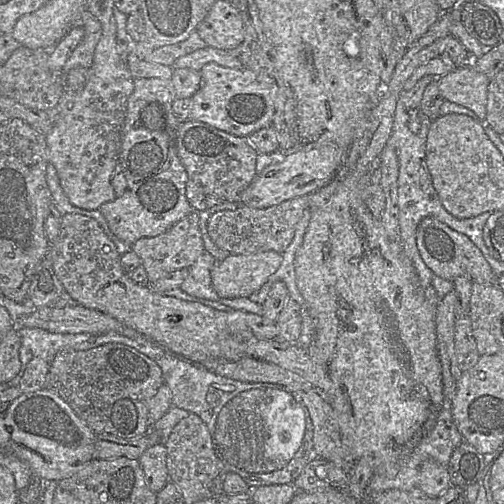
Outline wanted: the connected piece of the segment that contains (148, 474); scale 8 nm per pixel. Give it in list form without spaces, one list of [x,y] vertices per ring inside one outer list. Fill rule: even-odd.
[[[163,443],[150,446],[141,454],[139,462],[149,489],[154,493],[161,491],[169,481],[166,446]]]

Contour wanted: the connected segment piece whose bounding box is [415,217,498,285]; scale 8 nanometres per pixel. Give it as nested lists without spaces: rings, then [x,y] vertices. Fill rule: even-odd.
[[[425,217],[418,224],[415,237],[421,258],[435,275],[451,282],[456,277],[467,276],[478,284],[496,284],[498,276],[493,272],[481,250],[468,236],[451,229],[433,217]]]

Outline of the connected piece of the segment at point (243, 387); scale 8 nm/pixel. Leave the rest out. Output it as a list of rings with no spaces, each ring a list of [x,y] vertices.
[[[15,324],[14,329],[18,330],[21,340],[19,356],[22,367],[25,367],[32,357],[40,357],[52,362],[55,355],[66,348],[84,351],[114,342],[133,347],[154,360],[162,370],[164,383],[169,387],[172,404],[189,413],[197,414],[202,419],[209,429],[215,453],[223,463],[225,470],[239,474],[252,489],[258,486],[294,483],[306,465],[317,457],[314,449],[313,422],[310,416],[306,417],[305,409],[296,401],[292,393],[281,385],[242,382],[218,375],[201,364],[195,364],[172,353],[144,335],[127,337],[117,332],[52,333],[38,328],[22,328]]]

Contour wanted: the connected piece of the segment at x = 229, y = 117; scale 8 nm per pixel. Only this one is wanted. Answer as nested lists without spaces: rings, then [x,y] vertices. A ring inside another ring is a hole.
[[[207,63],[201,68],[199,74],[201,85],[190,98],[190,119],[239,137],[247,137],[271,125],[274,107],[270,91],[265,84],[257,80],[251,70]]]

